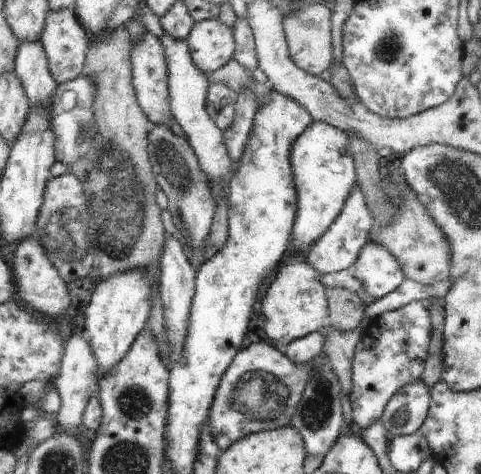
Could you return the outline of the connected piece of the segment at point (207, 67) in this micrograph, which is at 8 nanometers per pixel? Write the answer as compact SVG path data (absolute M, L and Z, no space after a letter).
M217 19L195 22L186 41L195 65L204 74L229 64L234 56L233 35Z

